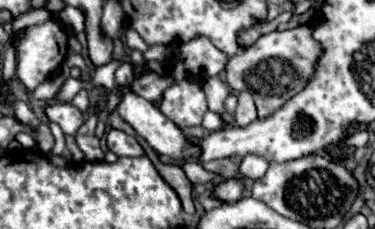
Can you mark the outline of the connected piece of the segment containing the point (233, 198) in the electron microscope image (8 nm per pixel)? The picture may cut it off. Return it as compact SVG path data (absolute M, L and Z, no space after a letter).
M232 177L232 179L224 179L222 183L216 183L212 195L214 195L214 199L218 199L222 203L236 203L236 201L240 201L242 191L244 191L242 179Z

